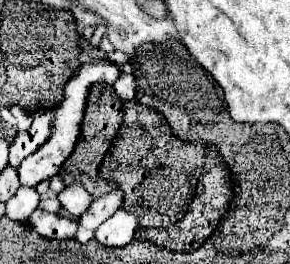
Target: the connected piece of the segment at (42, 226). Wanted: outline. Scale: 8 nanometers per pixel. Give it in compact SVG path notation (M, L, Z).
M35 209L29 217L31 227L47 239L75 239L79 221L77 219L67 219L55 213L47 213L43 209Z

